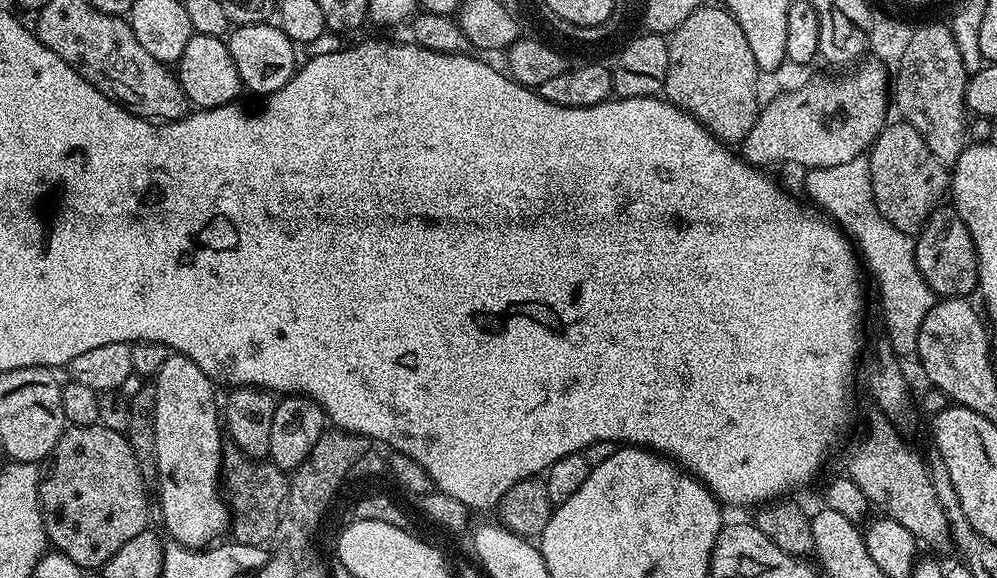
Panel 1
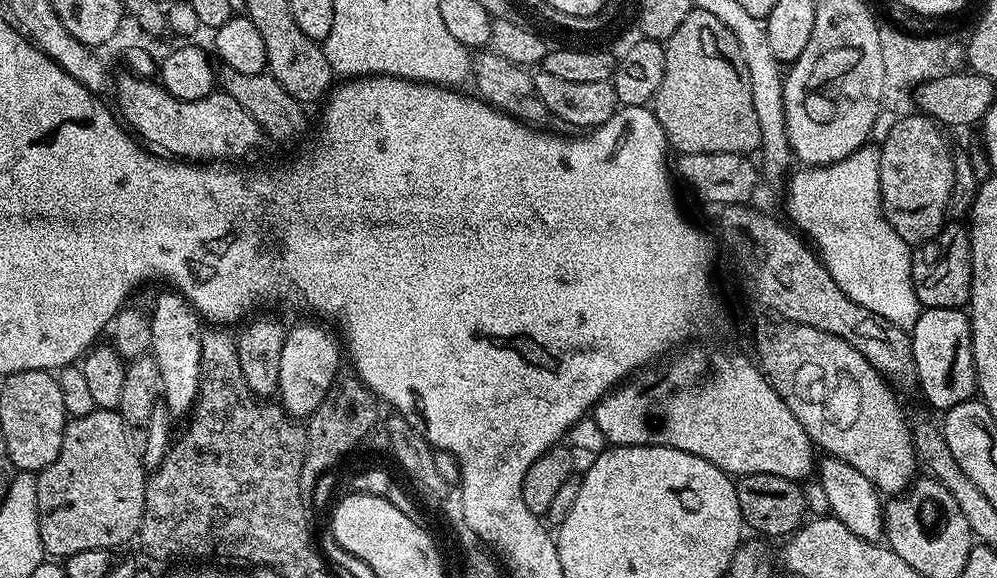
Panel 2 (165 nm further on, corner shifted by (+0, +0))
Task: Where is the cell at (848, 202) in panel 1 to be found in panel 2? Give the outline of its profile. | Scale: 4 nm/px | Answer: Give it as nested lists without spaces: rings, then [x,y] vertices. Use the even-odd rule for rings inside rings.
[[[866,144],[855,151],[850,157],[830,164],[828,166],[821,167],[807,167],[800,169],[802,171],[796,173],[792,182],[784,196],[784,210],[787,210],[790,218],[789,221],[796,225],[798,224],[803,230],[809,234],[814,240],[813,245],[817,248],[818,254],[823,261],[824,265],[827,266],[828,273],[834,278],[836,285],[845,293],[847,296],[854,301],[856,304],[863,306],[864,309],[868,309],[886,318],[888,322],[893,322],[896,326],[904,331],[911,331],[922,311],[922,305],[918,302],[917,292],[914,290],[913,278],[912,278],[912,248],[908,245],[901,235],[894,230],[893,226],[887,220],[887,215],[884,211],[884,204],[881,198],[881,184],[880,184],[880,151],[879,147],[874,144]]]

